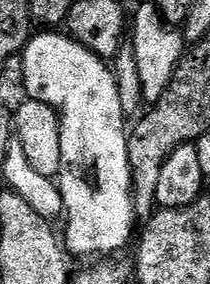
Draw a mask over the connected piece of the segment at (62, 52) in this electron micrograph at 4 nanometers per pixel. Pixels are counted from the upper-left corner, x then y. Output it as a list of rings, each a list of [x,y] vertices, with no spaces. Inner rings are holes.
[[[39,32],[32,37],[31,41],[23,47],[21,57],[23,59],[23,83],[27,89],[27,97],[32,102],[44,102],[54,108],[59,116],[59,127],[61,128],[61,152],[63,153],[63,169],[57,178],[59,191],[63,196],[63,214],[67,218],[67,238],[65,234],[65,246],[72,255],[95,254],[91,256],[115,256],[127,246],[127,241],[136,233],[135,225],[135,196],[131,193],[131,169],[129,168],[129,152],[127,151],[127,136],[129,133],[128,123],[123,117],[121,108],[121,96],[117,92],[115,75],[112,67],[104,59],[98,58],[88,46],[76,42],[74,38],[63,32]]]

